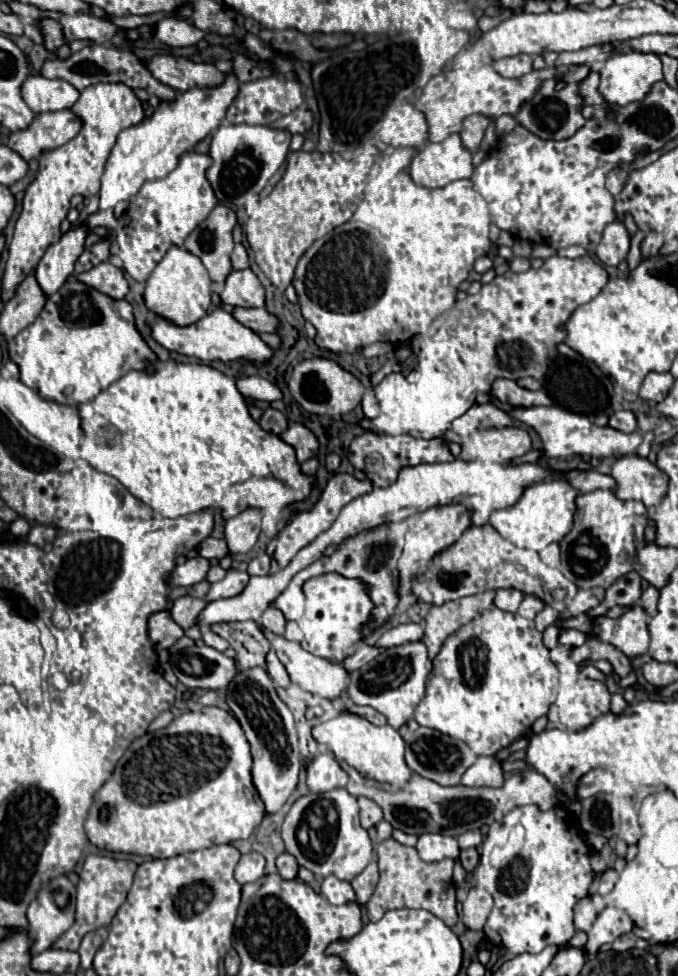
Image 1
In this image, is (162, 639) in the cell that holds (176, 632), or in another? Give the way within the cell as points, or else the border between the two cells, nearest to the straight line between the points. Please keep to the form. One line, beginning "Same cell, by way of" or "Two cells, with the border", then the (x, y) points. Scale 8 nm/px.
Same cell, by way of (169, 632)

